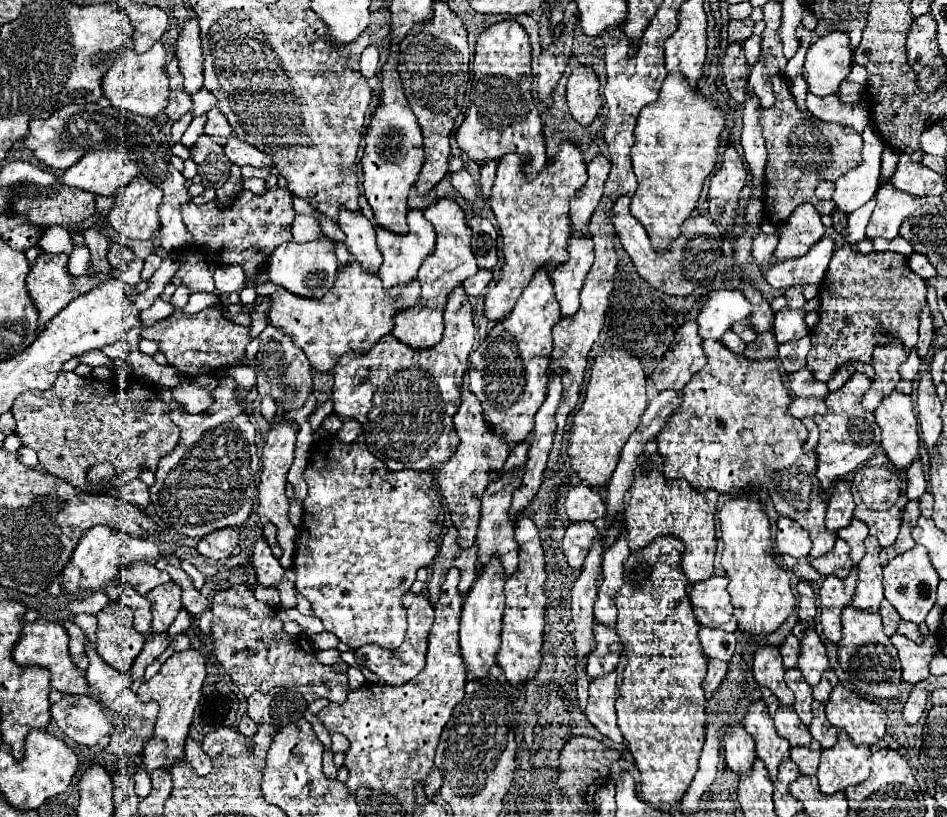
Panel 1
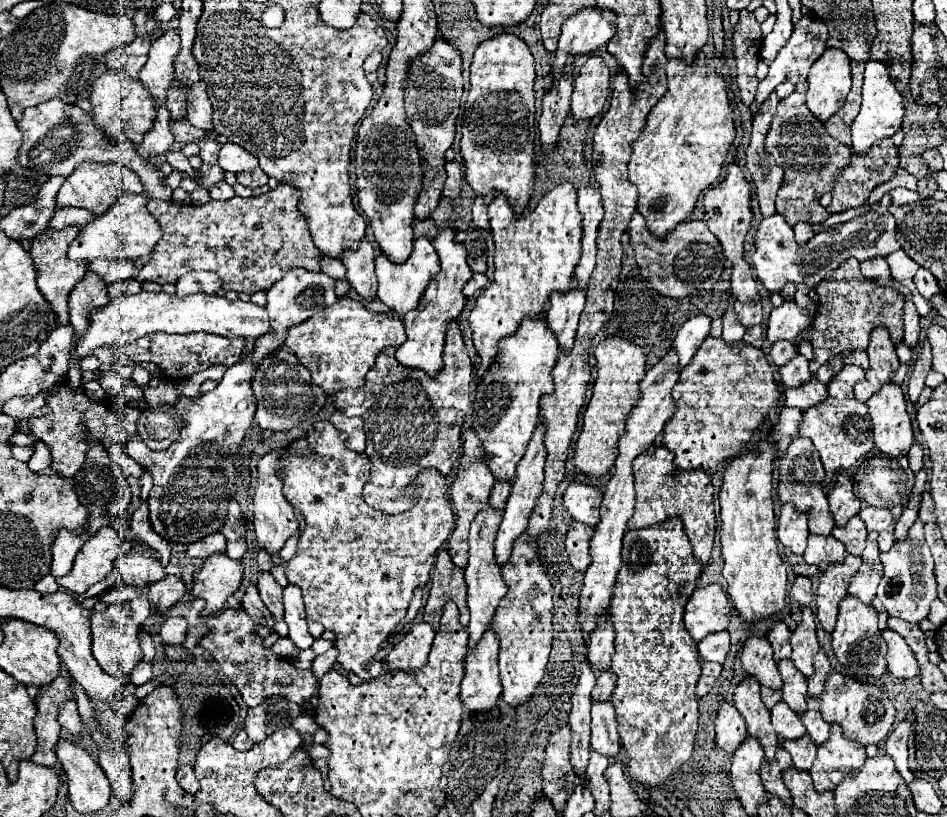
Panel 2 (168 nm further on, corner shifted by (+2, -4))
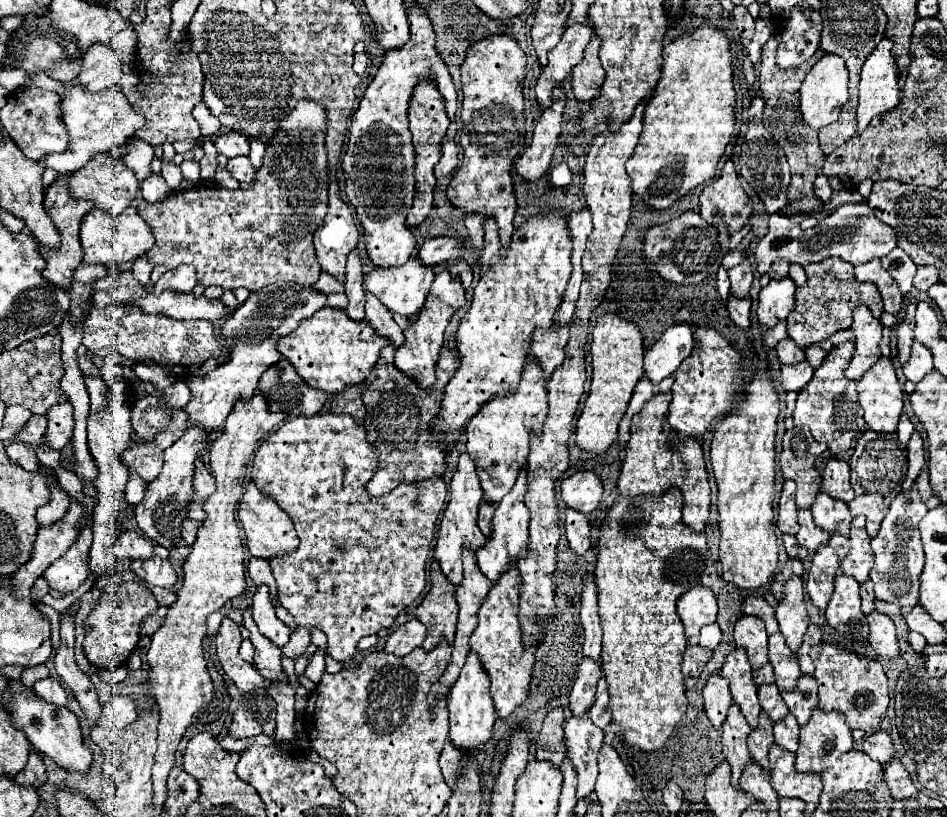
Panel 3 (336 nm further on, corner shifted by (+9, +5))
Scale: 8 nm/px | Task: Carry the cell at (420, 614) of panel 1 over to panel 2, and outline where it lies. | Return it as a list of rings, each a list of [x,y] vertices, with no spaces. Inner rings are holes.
[[[426,622],[414,624],[410,632],[404,636],[404,640],[392,648],[392,652],[386,656],[384,664],[388,670],[402,670],[412,672],[420,670],[428,662],[430,646],[434,640],[434,628]]]

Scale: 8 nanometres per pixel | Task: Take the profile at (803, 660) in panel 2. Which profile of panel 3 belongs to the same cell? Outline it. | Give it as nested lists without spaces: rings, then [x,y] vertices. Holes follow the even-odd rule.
[[[789,577],[783,587],[783,599],[777,605],[777,621],[779,629],[787,639],[787,645],[793,653],[799,651],[803,635],[809,627],[809,617],[803,601],[803,579],[801,577]]]

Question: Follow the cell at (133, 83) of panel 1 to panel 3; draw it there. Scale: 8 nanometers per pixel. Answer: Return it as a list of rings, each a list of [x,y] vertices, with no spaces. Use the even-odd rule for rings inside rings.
[[[81,85],[71,87],[69,93],[61,99],[61,121],[65,123],[69,135],[67,151],[51,153],[49,157],[43,159],[45,167],[55,169],[59,175],[81,169],[97,153],[109,153],[111,149],[125,145],[125,141],[131,139],[133,133],[145,125],[145,117],[133,111],[121,87],[111,87],[101,93],[89,93]]]

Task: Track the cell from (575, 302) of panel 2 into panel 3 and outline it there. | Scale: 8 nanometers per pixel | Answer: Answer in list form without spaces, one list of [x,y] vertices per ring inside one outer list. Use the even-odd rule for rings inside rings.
[[[553,325],[551,329],[535,329],[533,341],[531,341],[531,355],[537,359],[545,373],[545,381],[549,381],[555,367],[561,365],[565,359],[565,345],[569,337],[569,325],[563,329],[559,325]]]

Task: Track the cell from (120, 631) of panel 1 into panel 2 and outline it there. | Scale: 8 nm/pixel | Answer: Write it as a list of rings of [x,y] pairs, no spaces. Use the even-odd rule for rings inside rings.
[[[128,602],[110,604],[102,612],[92,610],[90,622],[92,622],[94,658],[98,660],[102,670],[108,674],[116,674],[116,676],[130,676],[134,666],[142,660],[142,650],[138,646],[140,624],[130,616],[130,604]]]

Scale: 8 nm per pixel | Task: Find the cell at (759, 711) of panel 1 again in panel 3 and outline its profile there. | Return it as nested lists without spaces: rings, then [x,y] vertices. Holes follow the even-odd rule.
[[[733,649],[727,655],[721,673],[731,683],[733,701],[741,707],[741,713],[749,721],[751,729],[755,729],[759,723],[761,705],[757,699],[757,685],[753,683],[751,677],[751,665],[747,661],[747,653],[743,649]]]

